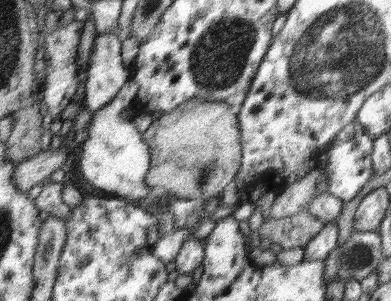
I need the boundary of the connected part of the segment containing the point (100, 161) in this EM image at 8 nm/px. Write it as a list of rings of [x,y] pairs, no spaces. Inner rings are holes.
[[[132,77],[128,79],[116,93],[114,99],[106,104],[102,110],[92,113],[88,136],[86,136],[84,146],[82,148],[82,157],[80,158],[81,171],[83,177],[96,189],[102,189],[112,194],[116,193],[120,197],[128,197],[133,200],[145,199],[148,196],[149,184],[147,183],[147,174],[150,173],[151,150],[145,141],[142,141],[143,135],[136,133],[136,127],[132,125],[132,121],[126,121],[122,115],[132,108],[132,101],[139,95],[139,83]]]

